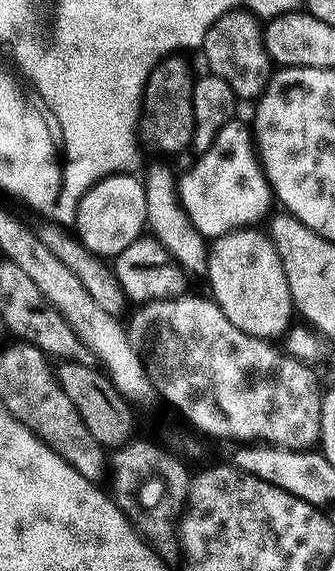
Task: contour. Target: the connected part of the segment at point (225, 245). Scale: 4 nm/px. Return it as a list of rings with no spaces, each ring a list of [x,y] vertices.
[[[245,228],[243,230],[233,230],[230,234],[223,234],[221,238],[215,239],[211,243],[208,251],[208,271],[206,281],[211,297],[222,308],[226,320],[234,324],[242,332],[246,332],[255,338],[265,340],[276,340],[276,337],[287,335],[290,327],[293,325],[294,307],[290,288],[286,284],[286,272],[282,268],[282,260],[274,248],[272,239],[267,233],[261,232],[256,228]]]

